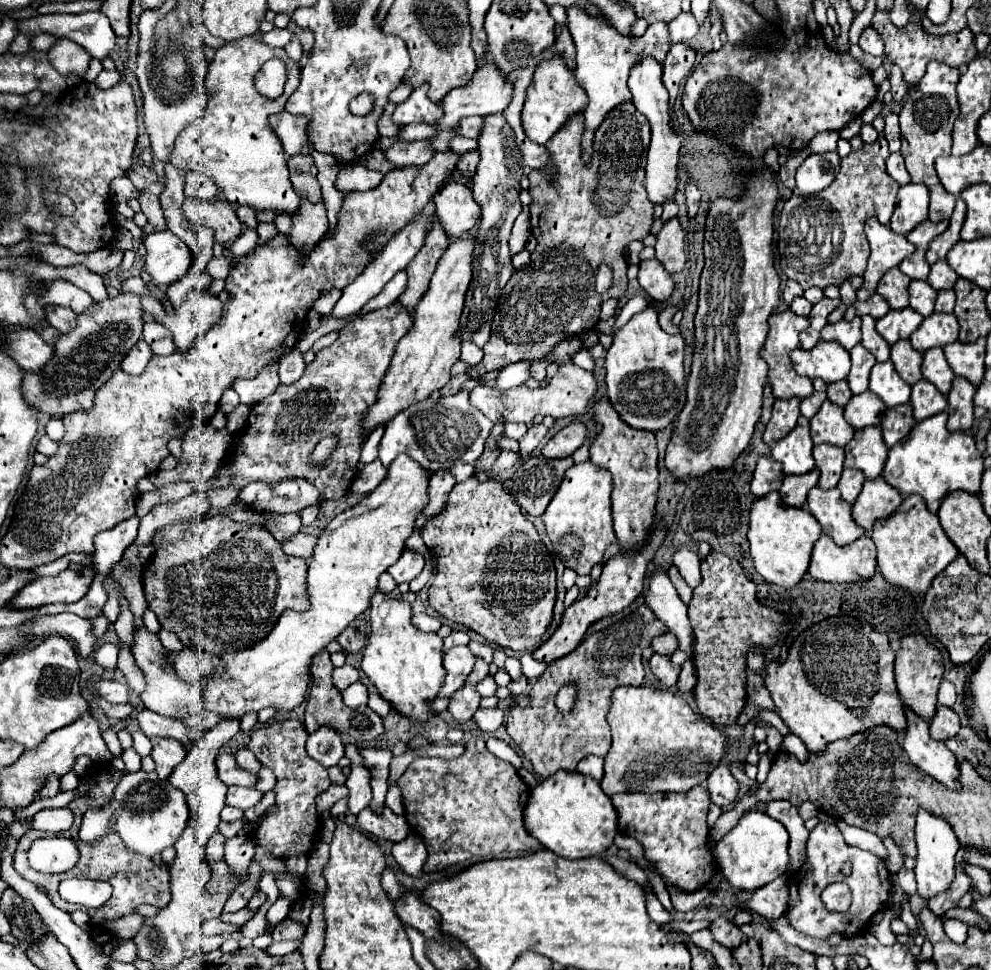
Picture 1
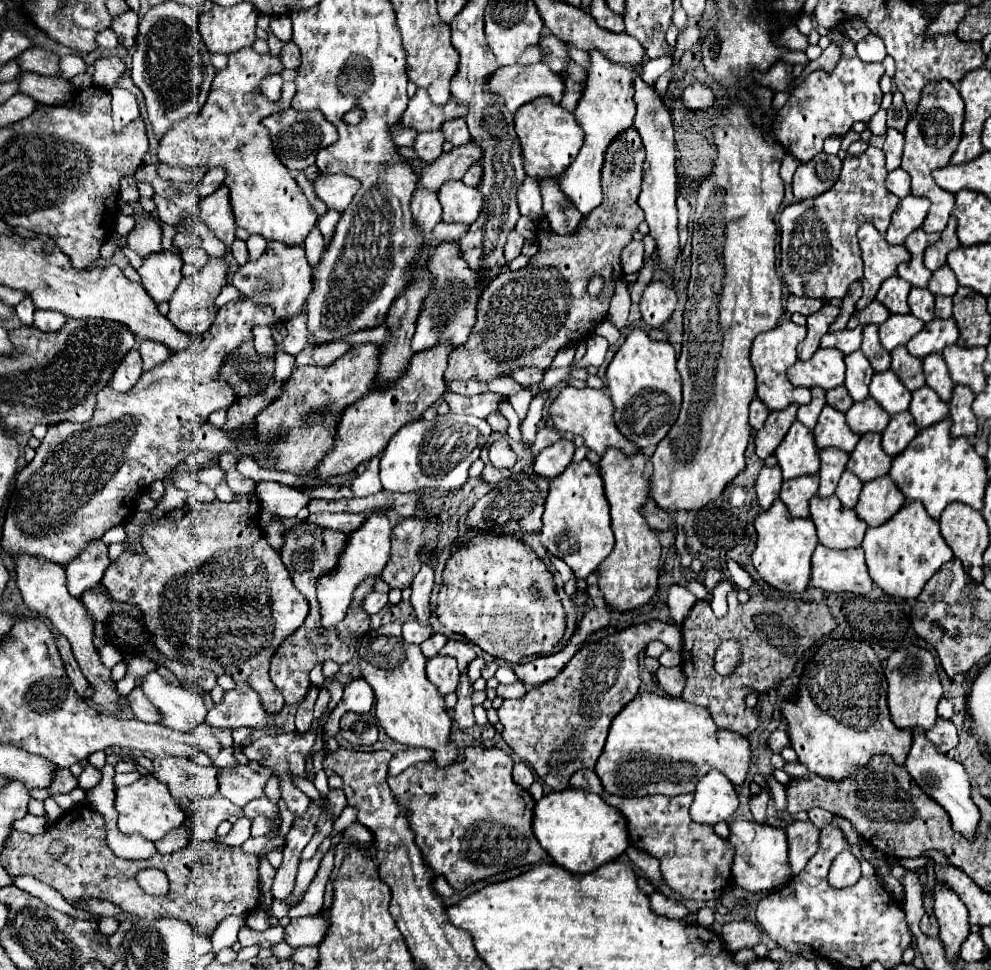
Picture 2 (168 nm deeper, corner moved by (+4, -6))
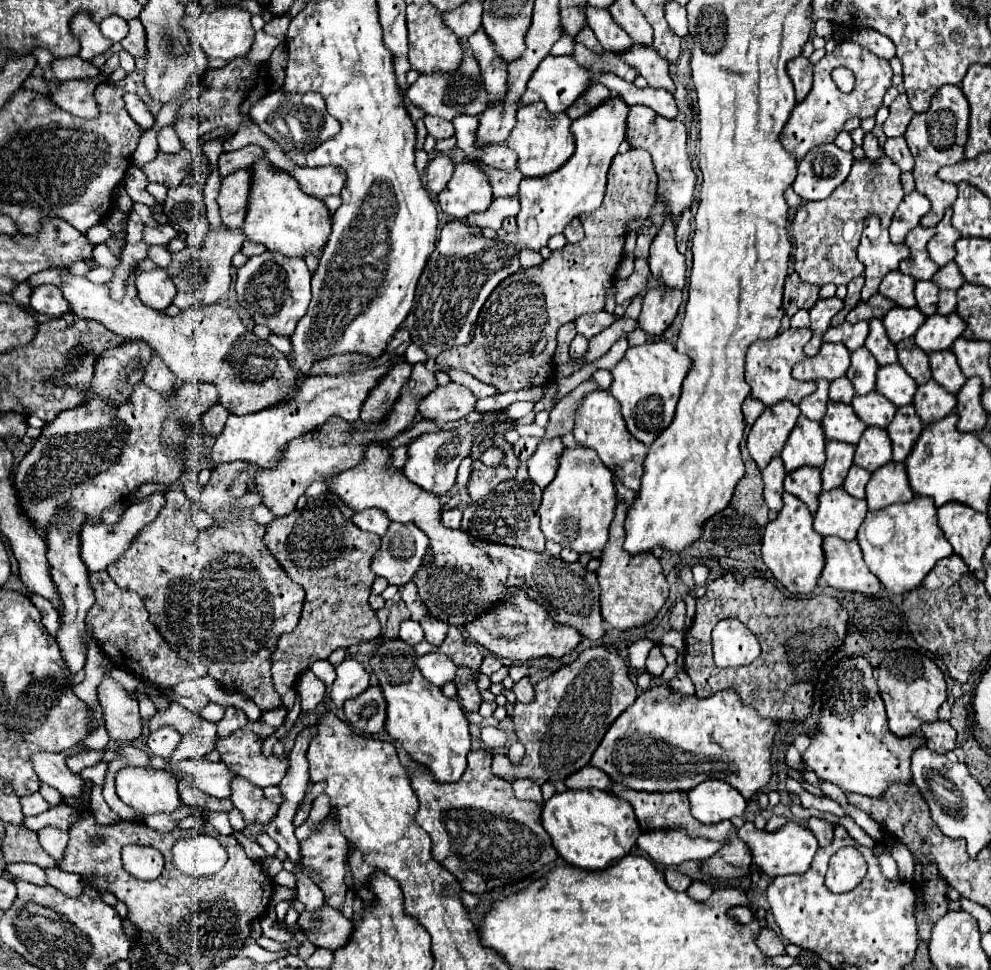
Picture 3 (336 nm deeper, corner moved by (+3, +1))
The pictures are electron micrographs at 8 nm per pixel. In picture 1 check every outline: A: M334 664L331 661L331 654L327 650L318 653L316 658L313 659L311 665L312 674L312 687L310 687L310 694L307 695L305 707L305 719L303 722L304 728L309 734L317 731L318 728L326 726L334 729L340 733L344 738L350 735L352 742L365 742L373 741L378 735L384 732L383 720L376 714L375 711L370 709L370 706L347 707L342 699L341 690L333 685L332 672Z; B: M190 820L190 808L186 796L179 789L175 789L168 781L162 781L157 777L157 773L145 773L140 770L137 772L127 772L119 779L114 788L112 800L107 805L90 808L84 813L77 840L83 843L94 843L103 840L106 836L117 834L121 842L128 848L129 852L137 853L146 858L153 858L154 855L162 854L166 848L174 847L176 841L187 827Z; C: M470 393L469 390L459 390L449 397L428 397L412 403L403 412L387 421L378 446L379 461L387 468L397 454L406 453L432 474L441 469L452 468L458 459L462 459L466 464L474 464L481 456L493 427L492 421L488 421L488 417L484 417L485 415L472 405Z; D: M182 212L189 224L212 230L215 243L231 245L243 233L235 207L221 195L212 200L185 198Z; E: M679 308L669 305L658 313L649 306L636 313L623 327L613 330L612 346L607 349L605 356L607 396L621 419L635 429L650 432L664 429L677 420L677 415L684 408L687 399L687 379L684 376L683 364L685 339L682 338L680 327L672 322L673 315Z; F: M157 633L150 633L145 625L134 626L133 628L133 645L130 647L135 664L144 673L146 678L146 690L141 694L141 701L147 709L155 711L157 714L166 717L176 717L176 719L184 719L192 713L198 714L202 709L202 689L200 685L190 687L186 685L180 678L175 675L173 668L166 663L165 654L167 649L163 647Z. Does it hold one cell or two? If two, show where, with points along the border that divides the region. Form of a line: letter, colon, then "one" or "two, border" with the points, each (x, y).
A: one
B: one
C: one
D: one
E: two, border (659, 313), (657, 315), (658, 323), (667, 332), (670, 334), (680, 333)
F: one

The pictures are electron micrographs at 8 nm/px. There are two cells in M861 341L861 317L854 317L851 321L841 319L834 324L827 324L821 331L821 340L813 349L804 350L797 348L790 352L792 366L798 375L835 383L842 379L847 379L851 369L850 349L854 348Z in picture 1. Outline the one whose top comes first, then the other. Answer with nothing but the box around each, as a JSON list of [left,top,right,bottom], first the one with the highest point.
[[821,317,861,352],[790,340,851,384]]

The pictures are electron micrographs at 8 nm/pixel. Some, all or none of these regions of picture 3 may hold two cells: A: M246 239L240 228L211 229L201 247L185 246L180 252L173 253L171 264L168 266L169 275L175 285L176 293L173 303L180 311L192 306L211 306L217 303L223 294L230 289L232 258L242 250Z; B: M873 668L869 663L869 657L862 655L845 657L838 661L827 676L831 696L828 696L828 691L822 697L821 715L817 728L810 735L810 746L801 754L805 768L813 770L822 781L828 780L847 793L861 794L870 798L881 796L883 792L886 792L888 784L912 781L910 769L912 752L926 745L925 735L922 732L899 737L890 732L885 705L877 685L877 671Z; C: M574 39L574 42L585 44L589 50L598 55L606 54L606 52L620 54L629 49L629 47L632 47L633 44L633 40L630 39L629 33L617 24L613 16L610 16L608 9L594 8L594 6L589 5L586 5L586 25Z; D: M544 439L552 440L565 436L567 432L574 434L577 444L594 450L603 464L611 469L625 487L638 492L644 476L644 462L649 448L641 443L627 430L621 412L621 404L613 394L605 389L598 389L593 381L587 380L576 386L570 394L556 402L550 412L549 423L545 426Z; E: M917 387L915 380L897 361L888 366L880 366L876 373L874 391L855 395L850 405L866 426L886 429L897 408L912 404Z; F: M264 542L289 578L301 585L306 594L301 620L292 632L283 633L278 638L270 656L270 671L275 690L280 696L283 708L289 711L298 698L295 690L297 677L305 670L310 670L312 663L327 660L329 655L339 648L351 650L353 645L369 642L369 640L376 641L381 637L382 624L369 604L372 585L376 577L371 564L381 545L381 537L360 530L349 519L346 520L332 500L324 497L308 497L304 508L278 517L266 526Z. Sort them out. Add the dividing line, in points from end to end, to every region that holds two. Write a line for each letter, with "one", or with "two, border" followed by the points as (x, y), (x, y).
A: one
B: one
C: two, border (587, 24), (597, 41), (606, 51)
D: two, border (598, 390), (591, 390), (577, 405), (573, 417), (572, 431)
E: two, border (874, 391), (876, 390), (884, 395), (896, 408)
F: one

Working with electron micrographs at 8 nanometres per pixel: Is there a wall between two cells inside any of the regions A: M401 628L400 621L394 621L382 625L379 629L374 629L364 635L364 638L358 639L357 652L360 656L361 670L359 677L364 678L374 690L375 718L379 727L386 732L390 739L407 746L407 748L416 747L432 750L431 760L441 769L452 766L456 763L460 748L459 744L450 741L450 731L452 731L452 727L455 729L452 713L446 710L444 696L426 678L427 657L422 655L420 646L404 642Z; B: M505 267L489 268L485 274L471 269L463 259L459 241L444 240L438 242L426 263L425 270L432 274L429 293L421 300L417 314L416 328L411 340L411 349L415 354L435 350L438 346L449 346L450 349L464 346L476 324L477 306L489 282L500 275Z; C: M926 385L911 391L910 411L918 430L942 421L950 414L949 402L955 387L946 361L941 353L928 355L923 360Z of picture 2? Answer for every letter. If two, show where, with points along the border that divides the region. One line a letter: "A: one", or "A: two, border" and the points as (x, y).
A: one
B: one
C: two, border (926, 385), (942, 400), (948, 402)

